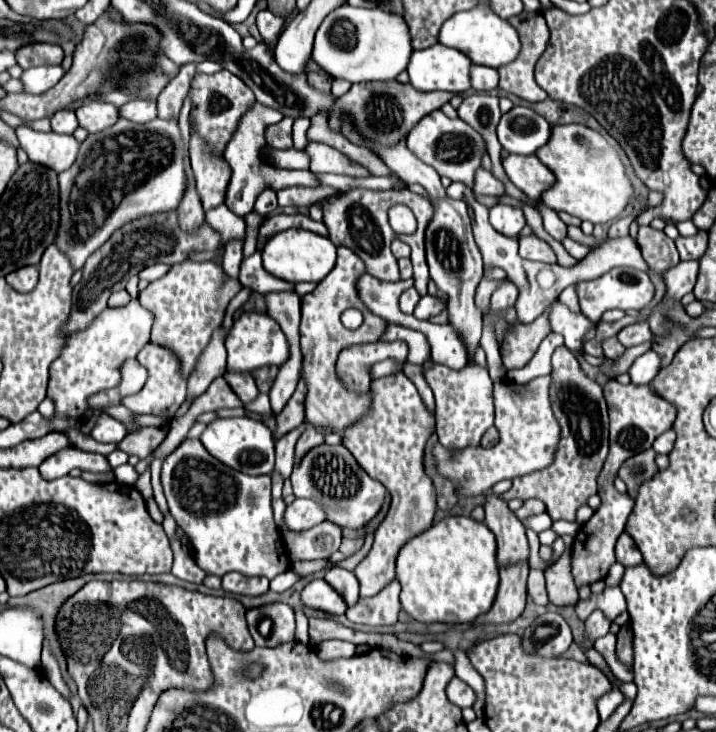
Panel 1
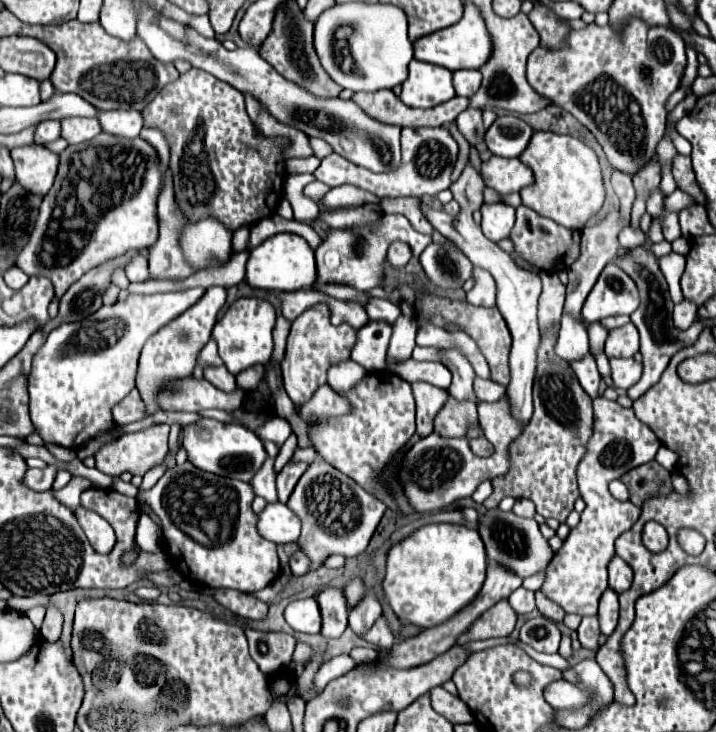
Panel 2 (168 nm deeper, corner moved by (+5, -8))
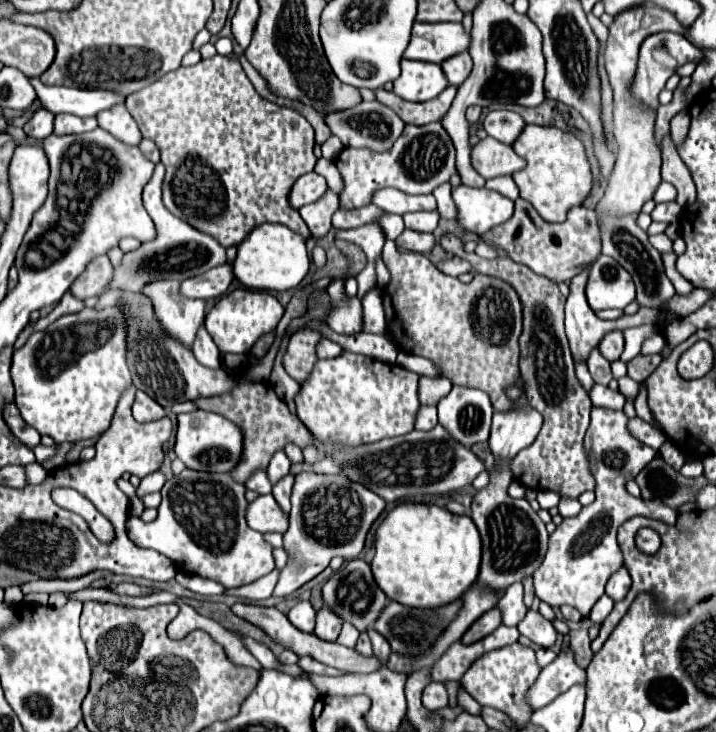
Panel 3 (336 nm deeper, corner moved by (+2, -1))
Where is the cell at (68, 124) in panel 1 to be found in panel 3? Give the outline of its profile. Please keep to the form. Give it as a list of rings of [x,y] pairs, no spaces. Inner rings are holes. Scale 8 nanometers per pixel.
[[[43,108],[41,110],[37,110],[35,114],[33,114],[33,118],[23,126],[23,130],[25,130],[25,134],[27,136],[33,136],[33,138],[45,138],[45,136],[49,136],[49,134],[53,134],[53,120],[55,120],[55,116],[51,114],[51,112],[45,112]]]

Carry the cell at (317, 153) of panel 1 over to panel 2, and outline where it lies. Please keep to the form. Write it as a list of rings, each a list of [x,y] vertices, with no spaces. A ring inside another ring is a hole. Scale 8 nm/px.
[[[422,127],[422,129],[402,129],[402,161],[396,169],[374,173],[360,165],[354,165],[346,159],[342,159],[338,153],[332,153],[322,159],[320,167],[314,171],[314,177],[330,187],[338,187],[344,183],[356,185],[360,189],[366,189],[374,195],[382,197],[416,197],[422,195],[436,195],[450,187],[450,175],[454,169],[454,163],[458,159],[458,143],[450,135],[446,127]]]

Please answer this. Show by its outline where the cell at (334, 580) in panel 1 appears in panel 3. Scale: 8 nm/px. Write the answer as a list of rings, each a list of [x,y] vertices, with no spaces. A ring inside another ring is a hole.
[[[323,606],[317,612],[315,636],[319,636],[321,640],[337,640],[339,632],[341,632],[341,626],[343,626],[341,616],[337,616],[329,606]]]

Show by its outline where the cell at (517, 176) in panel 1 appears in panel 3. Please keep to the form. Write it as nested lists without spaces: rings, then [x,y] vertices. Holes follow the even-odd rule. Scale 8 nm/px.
[[[485,138],[473,148],[473,168],[487,180],[523,170],[525,164],[527,162],[517,156],[511,146],[505,146],[495,138]]]

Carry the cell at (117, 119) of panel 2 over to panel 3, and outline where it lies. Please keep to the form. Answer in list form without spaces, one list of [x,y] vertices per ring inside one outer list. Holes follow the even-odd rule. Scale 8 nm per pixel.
[[[123,102],[113,106],[113,108],[109,108],[109,110],[105,110],[105,112],[99,112],[97,120],[99,120],[101,128],[111,132],[113,136],[123,140],[125,144],[139,144],[141,138],[143,138],[139,128],[137,128],[137,122],[127,112]]]

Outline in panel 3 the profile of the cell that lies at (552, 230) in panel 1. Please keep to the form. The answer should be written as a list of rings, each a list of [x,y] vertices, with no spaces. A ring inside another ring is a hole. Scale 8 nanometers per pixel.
[[[501,176],[501,178],[493,178],[493,180],[487,180],[485,184],[489,190],[497,190],[499,194],[511,198],[511,200],[517,200],[519,196],[519,190],[517,190],[517,184],[513,182],[511,176]]]

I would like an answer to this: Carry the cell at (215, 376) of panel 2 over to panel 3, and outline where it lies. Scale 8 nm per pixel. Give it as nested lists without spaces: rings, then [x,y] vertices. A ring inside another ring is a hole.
[[[201,328],[201,332],[197,334],[197,340],[193,344],[193,354],[199,360],[199,364],[213,368],[213,370],[221,368],[221,352],[215,348],[215,342],[205,332],[205,328]]]

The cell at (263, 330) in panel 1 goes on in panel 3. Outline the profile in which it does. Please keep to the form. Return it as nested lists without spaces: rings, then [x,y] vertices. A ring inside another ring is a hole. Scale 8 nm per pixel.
[[[237,288],[233,292],[225,294],[215,304],[215,308],[205,318],[205,328],[221,352],[247,354],[261,336],[275,332],[283,312],[285,312],[285,308],[269,292],[251,290],[251,288]]]

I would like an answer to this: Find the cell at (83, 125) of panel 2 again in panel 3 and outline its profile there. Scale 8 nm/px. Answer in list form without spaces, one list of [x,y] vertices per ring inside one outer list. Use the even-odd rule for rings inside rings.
[[[73,114],[55,116],[55,134],[81,134],[97,128],[95,118],[77,118]]]

